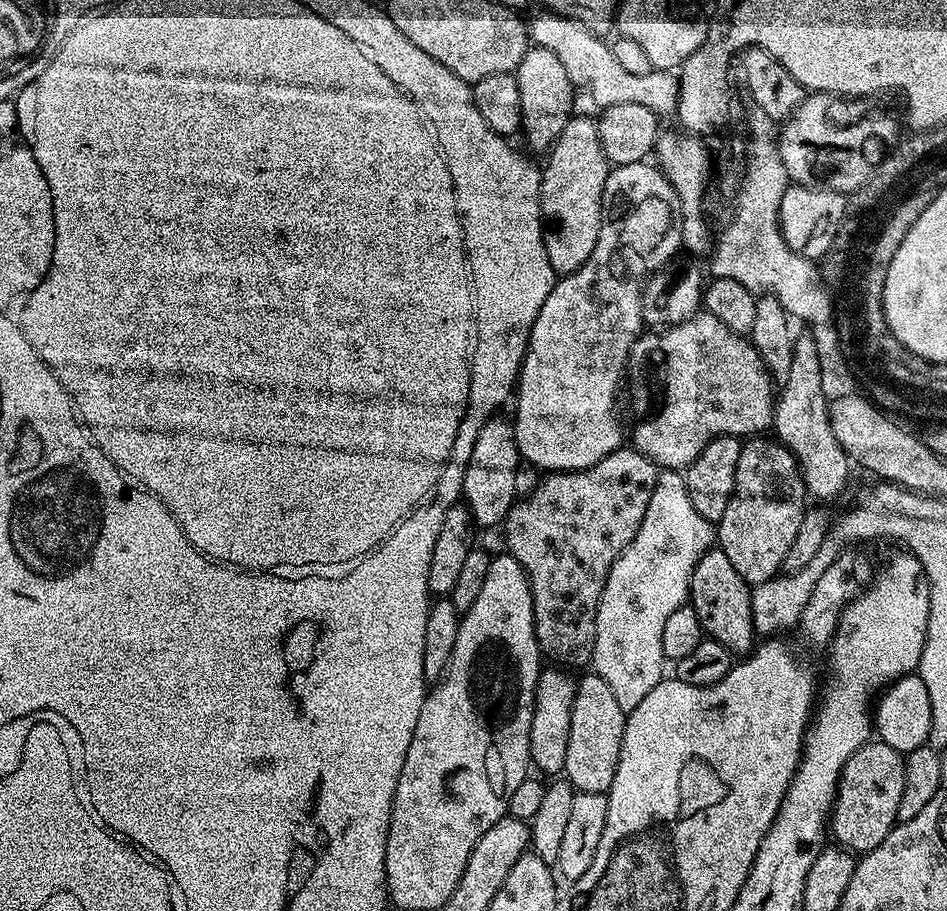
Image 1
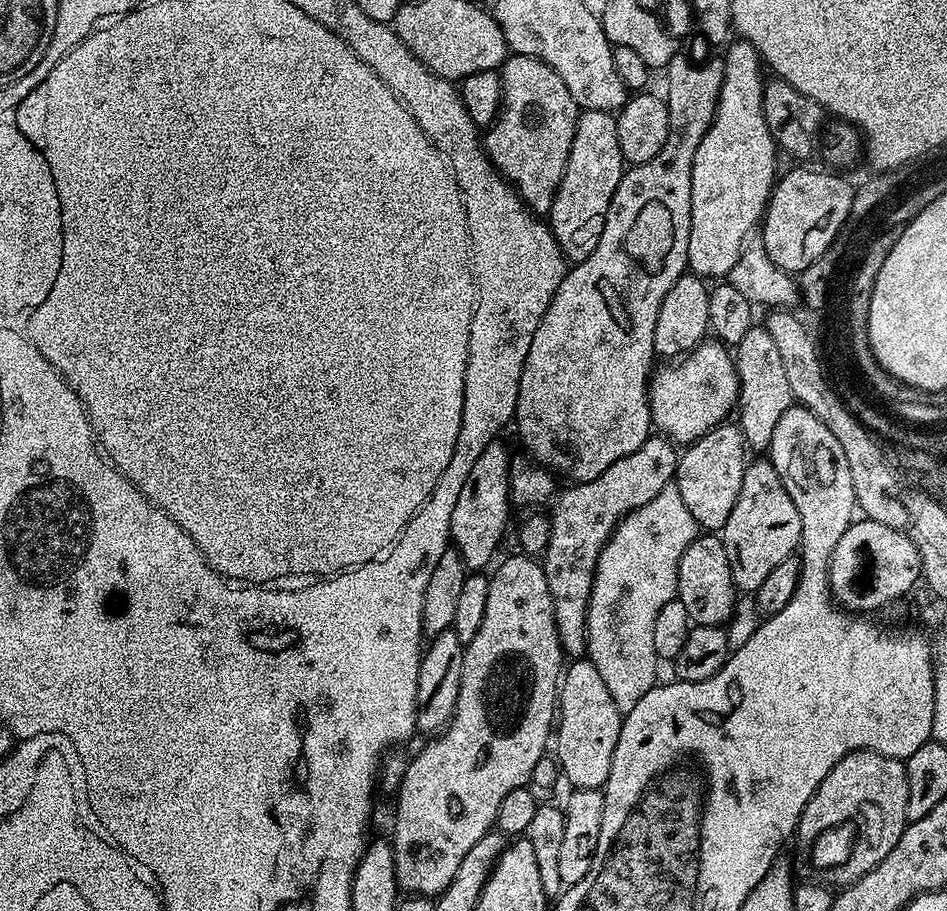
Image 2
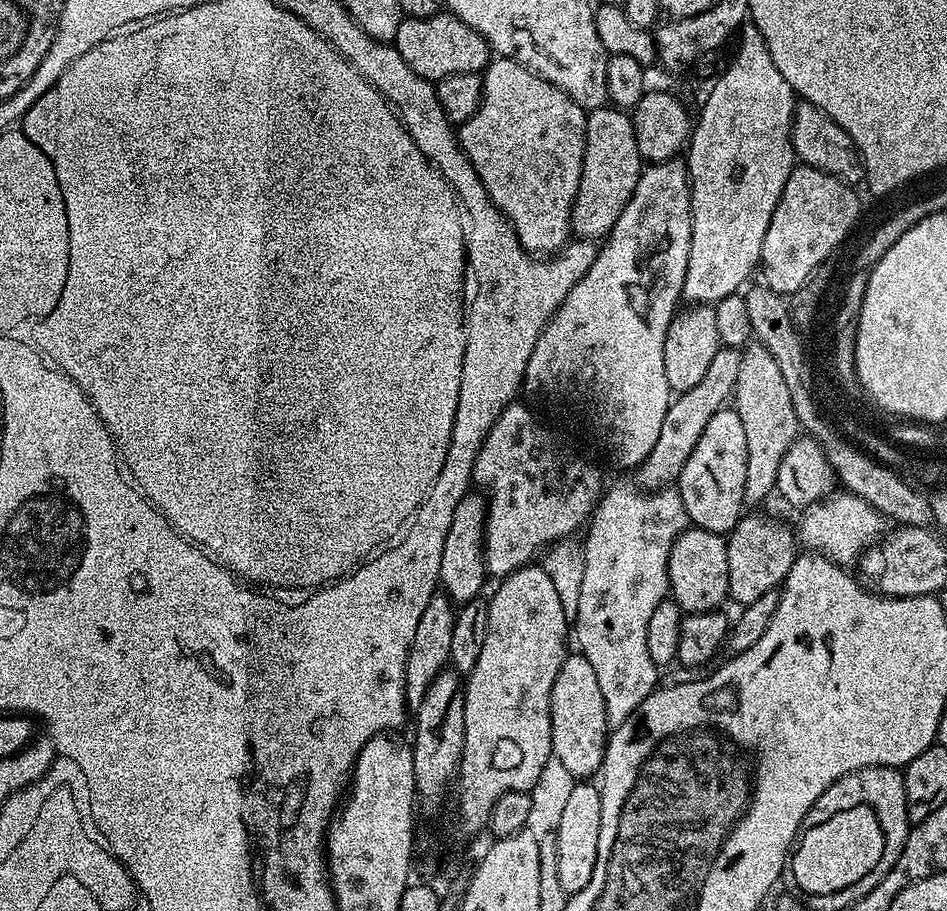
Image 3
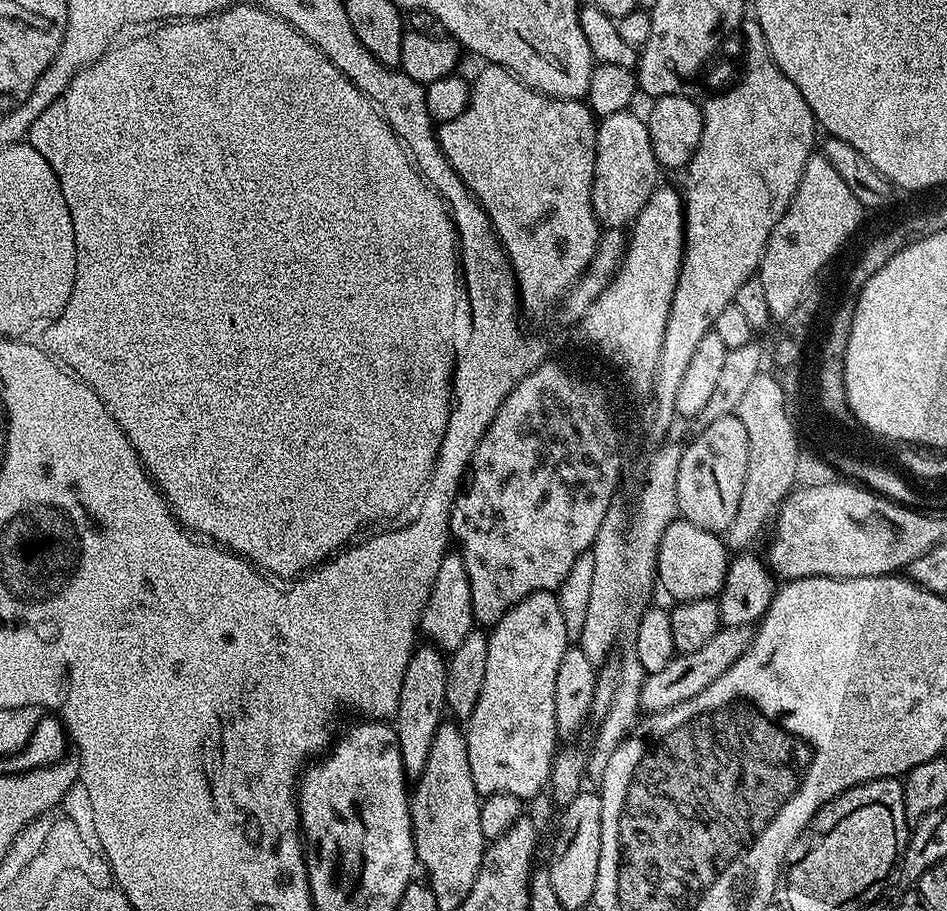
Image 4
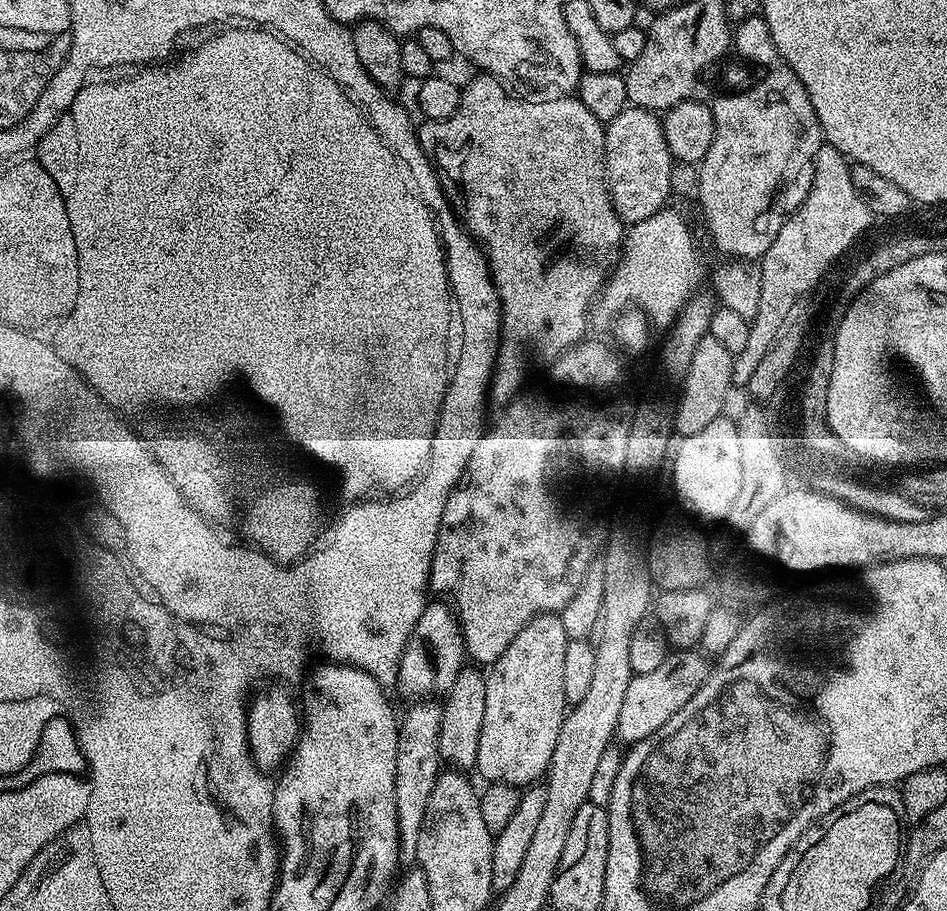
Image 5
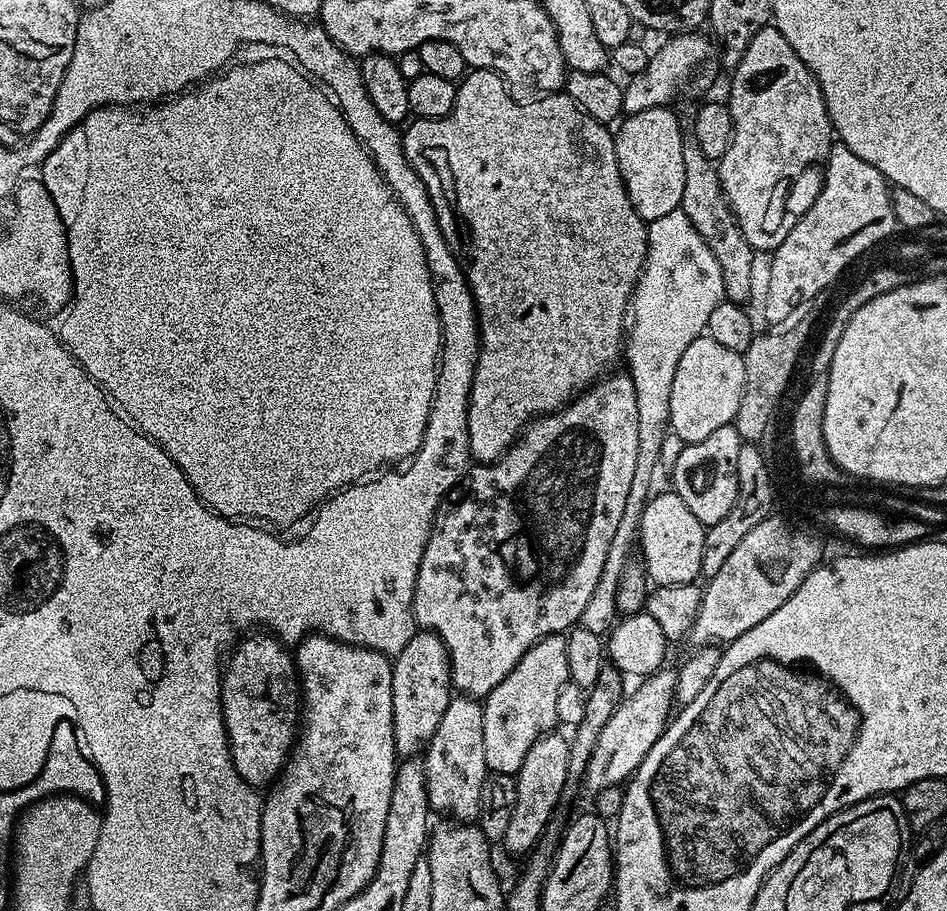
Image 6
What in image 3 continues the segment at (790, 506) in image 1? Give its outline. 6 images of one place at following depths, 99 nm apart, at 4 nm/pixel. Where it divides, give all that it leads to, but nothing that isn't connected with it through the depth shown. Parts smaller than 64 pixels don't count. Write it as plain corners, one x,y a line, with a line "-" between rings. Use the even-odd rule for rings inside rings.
749,514
741,515
739,522
733,526
731,532
727,533
726,539
728,542
728,595
734,601
737,600
737,605
743,606
749,604
750,602
758,602
758,598
762,598
762,594
767,592
775,592
777,589
783,585
784,580
788,576
788,571
790,566
796,561
798,555
798,540
794,535
793,529
792,532
784,524
771,524
768,520
763,520
760,516
748,516

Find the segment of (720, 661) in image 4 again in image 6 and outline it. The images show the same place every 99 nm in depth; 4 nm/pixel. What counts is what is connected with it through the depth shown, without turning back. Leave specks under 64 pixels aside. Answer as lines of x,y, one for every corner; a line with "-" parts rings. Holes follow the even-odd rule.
661,670
652,676
643,677
637,683
640,685
621,699
610,722
602,726
602,734
598,734
594,742
590,762
582,777
582,784
589,788
589,793
595,794
604,788
620,786
631,780
642,758
646,758
650,746
658,742
658,738
668,727
676,704
676,672
668,671

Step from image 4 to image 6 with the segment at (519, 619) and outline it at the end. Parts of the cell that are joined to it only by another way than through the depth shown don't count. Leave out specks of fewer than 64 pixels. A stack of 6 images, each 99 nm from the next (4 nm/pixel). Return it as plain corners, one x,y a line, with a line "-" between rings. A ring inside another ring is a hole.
544,636
533,648
526,650
518,666
514,666
514,670
510,670
510,674
506,674
506,678
502,678
502,682
498,682
498,686
494,686
494,690
490,690
490,694
483,697
482,742
486,745
486,766
489,772
514,774
519,770
526,754
530,754
530,746
534,746
536,739
555,729
552,727
555,726
556,715
560,712
560,691
563,690
564,684
568,683
565,637

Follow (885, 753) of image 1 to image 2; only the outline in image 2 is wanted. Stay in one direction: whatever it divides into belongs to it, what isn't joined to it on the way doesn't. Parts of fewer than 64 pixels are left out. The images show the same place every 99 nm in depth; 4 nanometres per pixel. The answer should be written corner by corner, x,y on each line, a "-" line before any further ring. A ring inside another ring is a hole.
867,750
846,754
846,758
839,760
834,770
830,770
830,774
822,778
818,790
800,816
794,833
795,875
805,881
825,886
847,886
874,870
874,866
878,866
878,862
882,862
882,858
886,858
886,854
894,850
898,838
902,838
910,823
906,814
907,797
908,770
905,761

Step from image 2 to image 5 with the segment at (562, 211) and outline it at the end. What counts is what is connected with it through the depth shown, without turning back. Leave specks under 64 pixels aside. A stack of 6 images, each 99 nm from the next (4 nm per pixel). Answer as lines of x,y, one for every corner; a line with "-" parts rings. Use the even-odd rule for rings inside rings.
629,106
606,125
604,169
608,175
608,192
612,196
612,209
625,225
642,222
666,207
672,192
672,166
674,159
657,113

